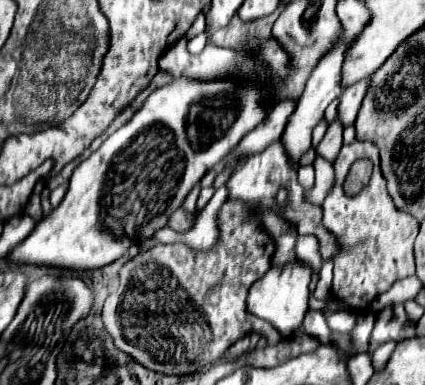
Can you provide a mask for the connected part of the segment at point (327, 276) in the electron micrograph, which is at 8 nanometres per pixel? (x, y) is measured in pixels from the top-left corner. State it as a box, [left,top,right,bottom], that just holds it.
[314,262,333,300]

